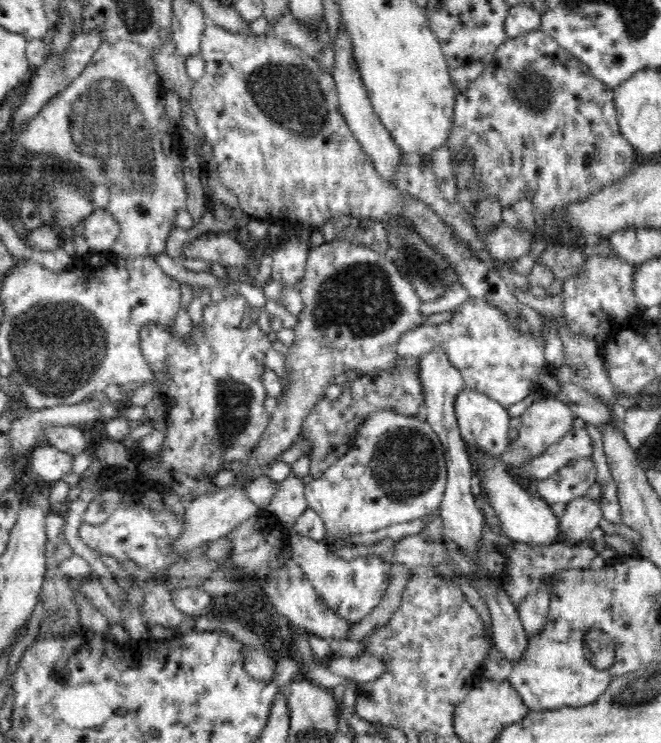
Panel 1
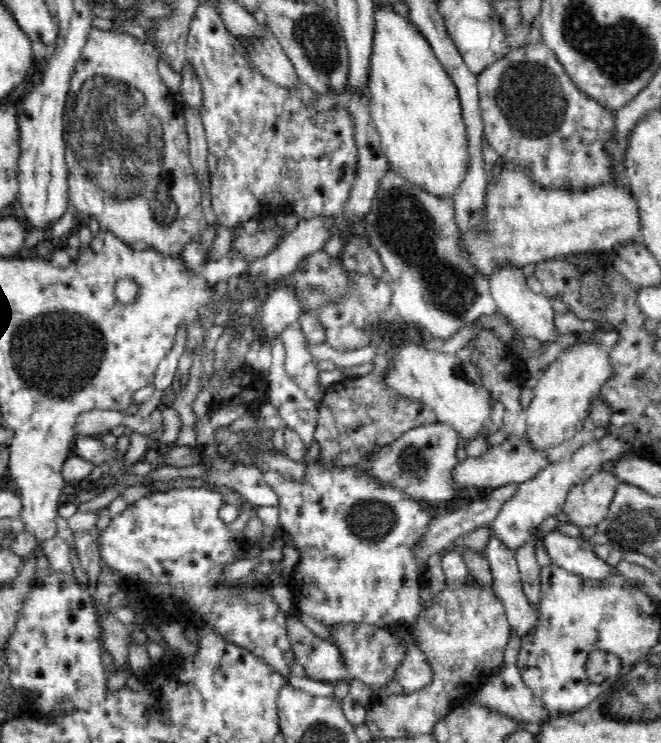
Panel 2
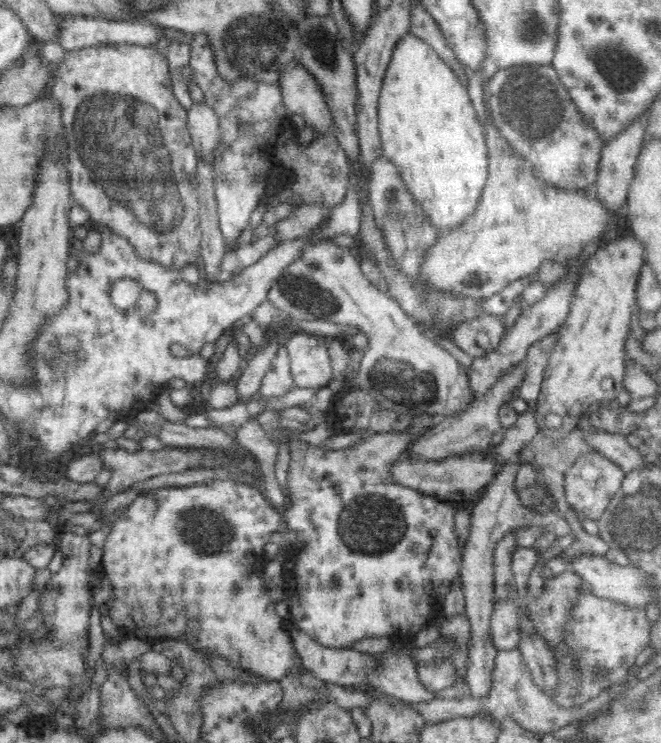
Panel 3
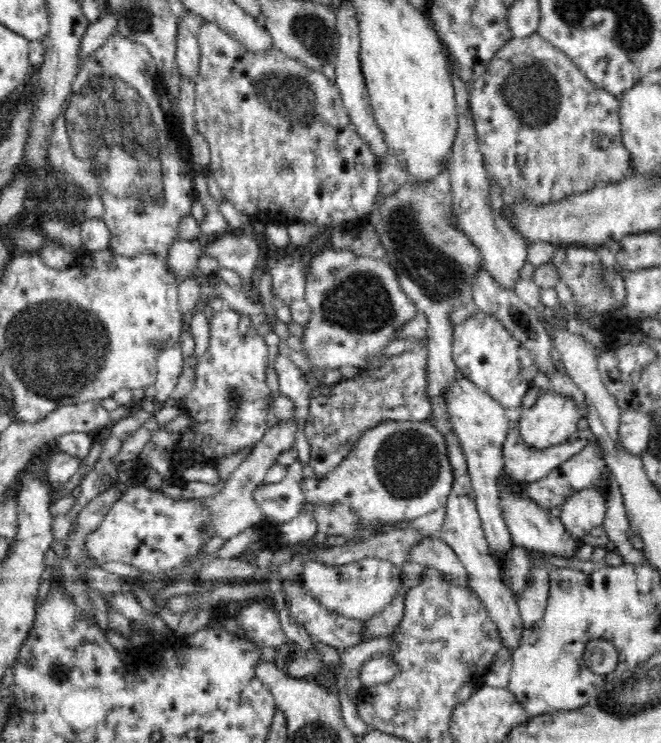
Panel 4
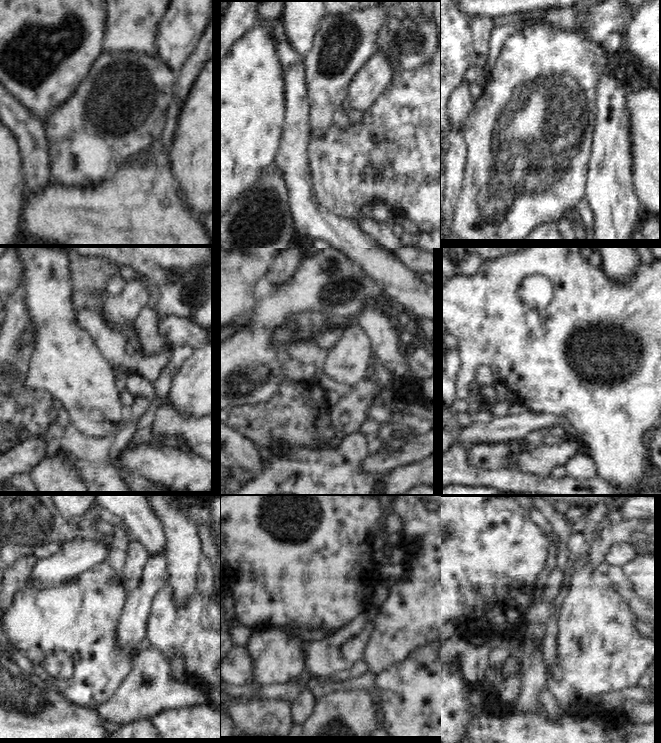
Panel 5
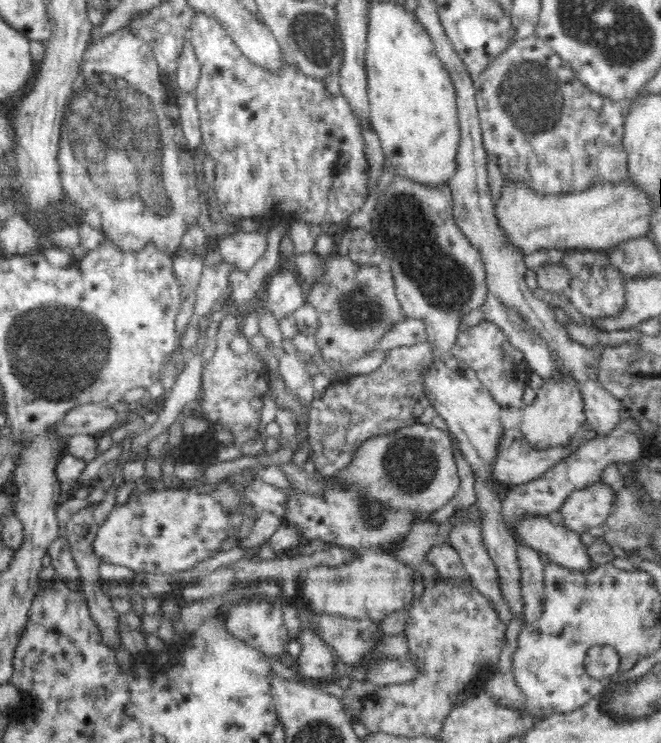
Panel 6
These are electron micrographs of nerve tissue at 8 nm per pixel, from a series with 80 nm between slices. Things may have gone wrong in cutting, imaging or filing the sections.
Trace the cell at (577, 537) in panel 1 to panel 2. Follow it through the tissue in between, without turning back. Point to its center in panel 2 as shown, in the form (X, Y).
(587, 505)

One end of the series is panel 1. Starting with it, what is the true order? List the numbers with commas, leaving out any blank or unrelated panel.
1, 4, 6, 2, 5, 3

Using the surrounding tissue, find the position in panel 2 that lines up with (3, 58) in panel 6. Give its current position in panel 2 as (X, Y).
(3, 58)

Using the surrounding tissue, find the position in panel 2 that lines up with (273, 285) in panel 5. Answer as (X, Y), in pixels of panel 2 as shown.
(379, 287)

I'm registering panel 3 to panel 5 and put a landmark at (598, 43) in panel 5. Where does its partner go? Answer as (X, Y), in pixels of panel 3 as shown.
(59, 53)

